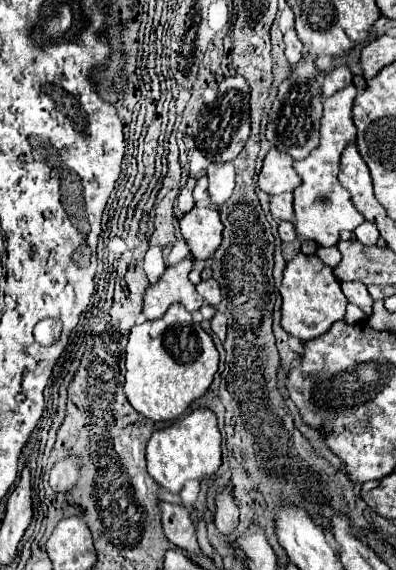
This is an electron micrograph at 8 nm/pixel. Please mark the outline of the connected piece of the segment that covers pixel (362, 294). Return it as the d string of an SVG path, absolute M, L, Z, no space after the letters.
M342 283L342 293L346 295L346 299L354 305L358 305L366 315L372 313L372 297L366 289L366 285L362 283Z

